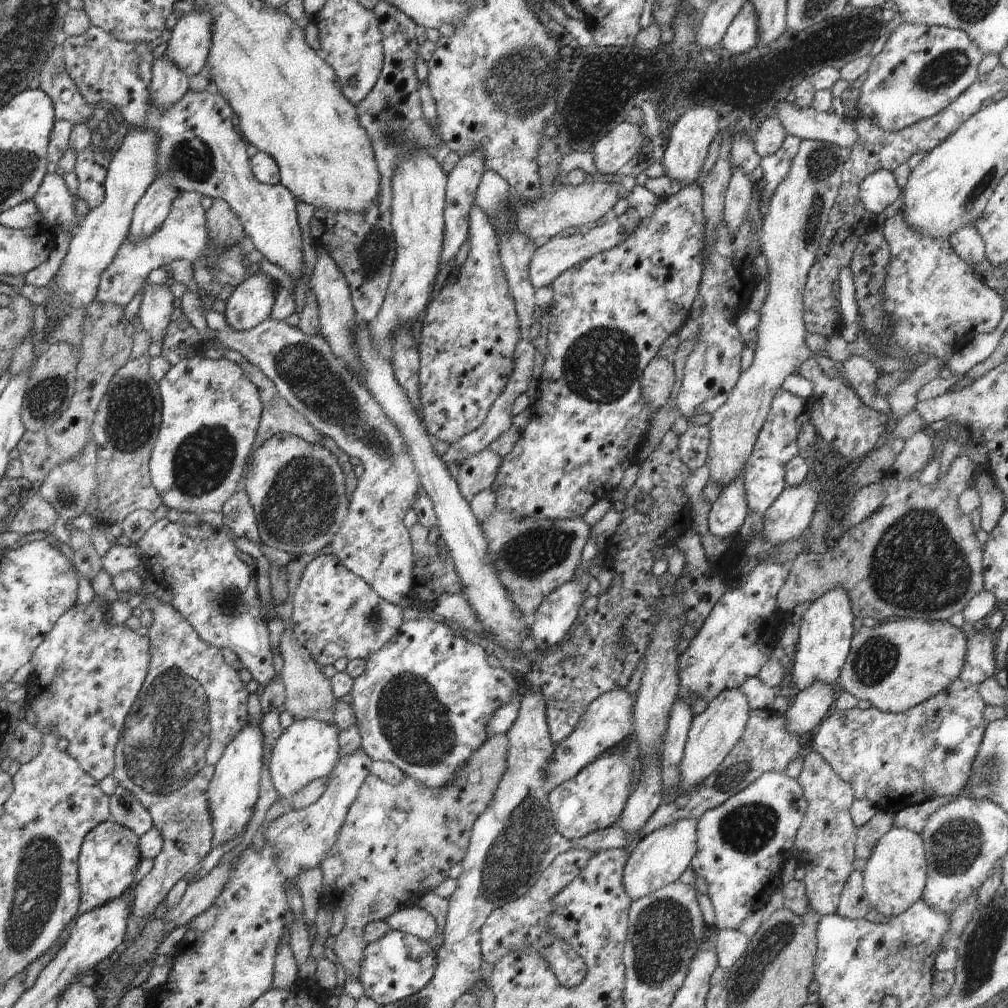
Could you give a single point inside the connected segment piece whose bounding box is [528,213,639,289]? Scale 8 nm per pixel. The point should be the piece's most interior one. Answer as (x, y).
(558, 254)

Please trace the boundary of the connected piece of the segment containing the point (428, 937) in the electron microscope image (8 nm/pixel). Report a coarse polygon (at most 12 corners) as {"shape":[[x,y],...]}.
{"shape":[[414,906],[385,922],[393,930],[433,942],[434,918]]}

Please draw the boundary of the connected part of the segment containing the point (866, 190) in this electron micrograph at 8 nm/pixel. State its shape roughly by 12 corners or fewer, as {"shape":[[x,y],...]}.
{"shape":[[892,171],[860,182],[859,200],[877,216],[901,191]]}

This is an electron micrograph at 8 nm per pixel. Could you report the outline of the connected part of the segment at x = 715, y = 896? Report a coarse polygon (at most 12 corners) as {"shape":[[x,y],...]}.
{"shape":[[768,772],[697,821],[714,929],[783,889],[808,802]]}

